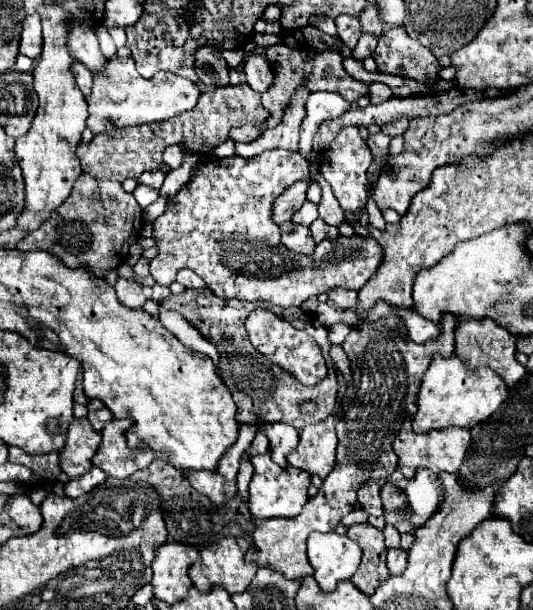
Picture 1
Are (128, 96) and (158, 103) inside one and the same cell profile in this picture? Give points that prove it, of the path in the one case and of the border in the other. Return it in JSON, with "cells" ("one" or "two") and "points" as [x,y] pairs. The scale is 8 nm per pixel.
{"cells":"one","points":[[143,97]]}

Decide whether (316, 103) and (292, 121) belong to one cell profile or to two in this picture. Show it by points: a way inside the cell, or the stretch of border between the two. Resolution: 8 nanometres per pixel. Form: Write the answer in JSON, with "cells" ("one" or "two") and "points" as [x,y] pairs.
{"cells":"two","points":[[299,151],[300,127],[302,124],[302,119],[305,118],[304,107],[306,99],[309,97],[310,93]]}

